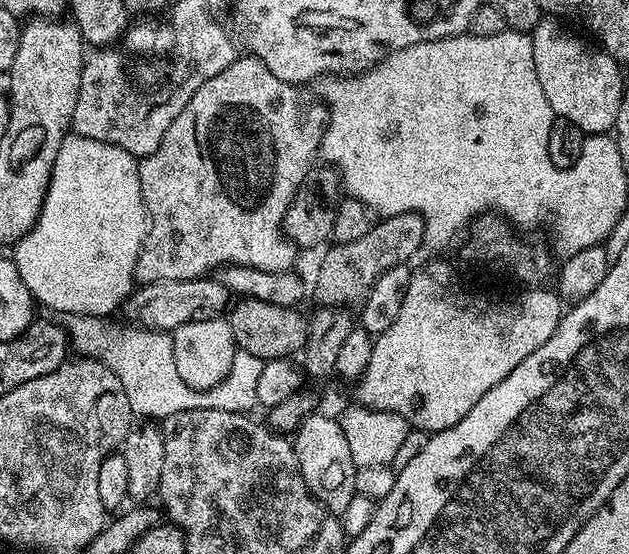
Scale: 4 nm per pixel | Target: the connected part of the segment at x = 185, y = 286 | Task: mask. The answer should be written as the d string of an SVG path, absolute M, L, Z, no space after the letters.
M207 276L205 278L193 278L192 280L160 280L159 282L148 282L139 285L134 293L126 299L124 303L124 311L131 323L149 330L172 332L176 328L180 328L180 324L188 324L193 318L209 318L218 316L223 313L231 305L232 295L228 288L224 288L224 284L218 282L217 277Z

